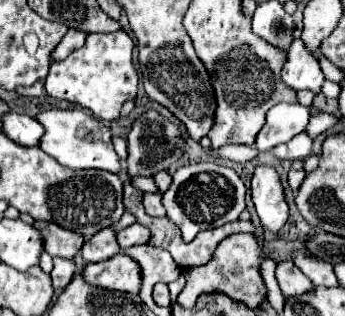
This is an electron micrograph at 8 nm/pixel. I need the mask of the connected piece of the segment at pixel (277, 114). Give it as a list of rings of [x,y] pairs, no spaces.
[[[279,103],[267,113],[267,123],[257,135],[255,147],[259,151],[269,151],[279,143],[287,143],[297,133],[305,131],[309,123],[309,107]]]

